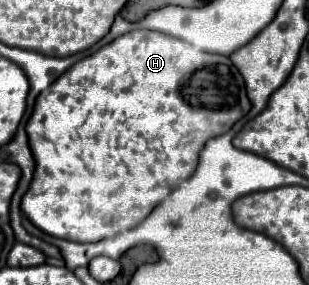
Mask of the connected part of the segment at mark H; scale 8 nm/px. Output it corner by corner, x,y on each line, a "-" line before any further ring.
133,30
129,34
123,34
117,40
113,40
111,44
97,50
95,54
79,60
63,76
59,76
59,80
55,80
55,84
51,84
51,88
47,88
45,92
41,92
37,96
35,110
27,122
29,144
31,144
37,168
35,168
31,186
21,200
21,210
27,214
27,218
39,230
43,230
51,236
57,236
57,238
71,240
71,242
99,242
103,238
111,238
115,234
131,230
141,220
145,220
151,214
151,210
157,204
161,204
183,180
187,180
195,172
197,158
199,158
199,152
203,150
205,142
209,138
223,134
223,132
229,132
231,126
237,120
241,120
249,110
251,110
251,102
245,94
245,82
243,82
239,70
233,66
233,62
227,56
201,52
179,38
173,38
173,36
167,36
161,32
153,32
153,30

